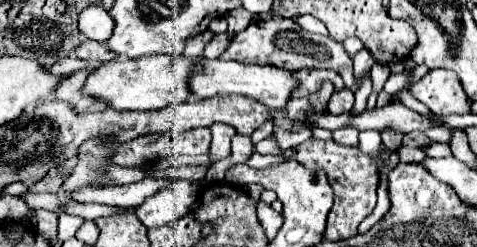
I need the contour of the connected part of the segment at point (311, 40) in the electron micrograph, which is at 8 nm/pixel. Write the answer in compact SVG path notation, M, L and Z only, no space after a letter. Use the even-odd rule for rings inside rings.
M272 16L270 20L258 20L250 24L246 30L238 32L220 60L234 60L244 64L260 64L260 66L278 66L286 70L302 70L302 68L330 68L338 72L348 88L354 84L352 76L352 60L344 52L340 42L334 42L330 36L310 34L306 30L294 30L294 20L284 20Z

